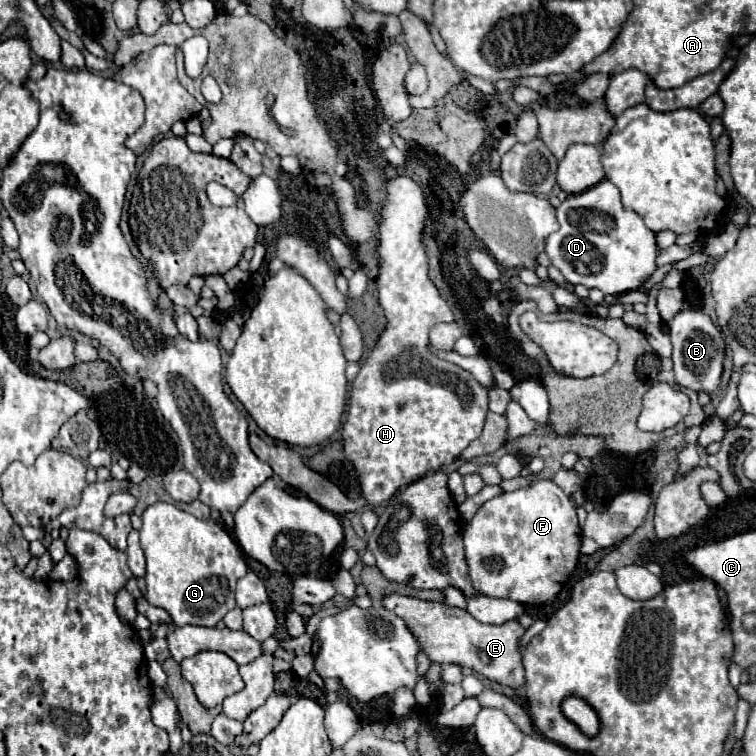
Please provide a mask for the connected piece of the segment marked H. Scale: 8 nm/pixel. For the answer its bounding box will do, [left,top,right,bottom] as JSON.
[343,177,489,509]

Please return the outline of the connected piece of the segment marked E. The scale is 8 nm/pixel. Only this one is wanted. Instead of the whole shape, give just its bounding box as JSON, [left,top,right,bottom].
[383,595,525,689]

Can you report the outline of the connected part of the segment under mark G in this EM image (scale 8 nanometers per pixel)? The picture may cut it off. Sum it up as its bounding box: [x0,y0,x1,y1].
[141,503,247,627]

